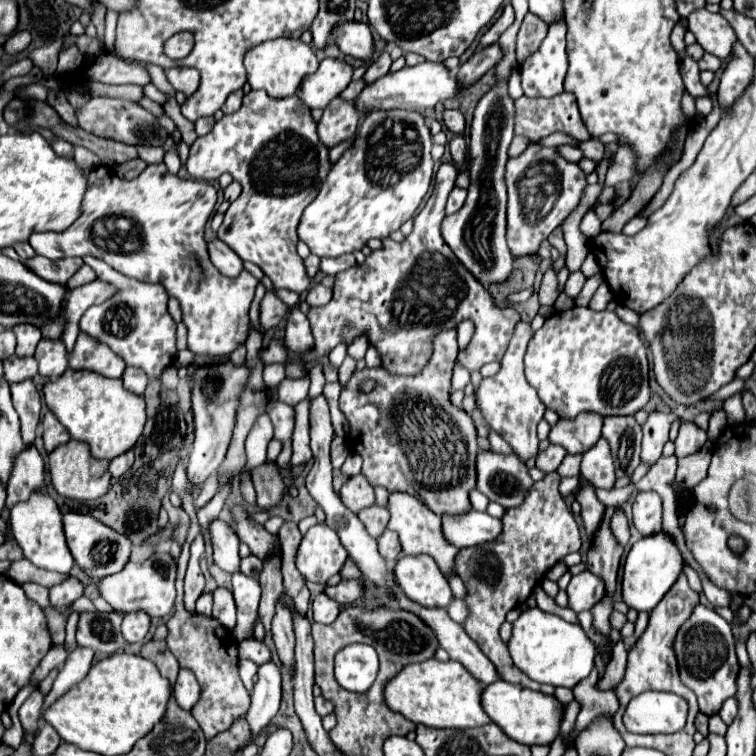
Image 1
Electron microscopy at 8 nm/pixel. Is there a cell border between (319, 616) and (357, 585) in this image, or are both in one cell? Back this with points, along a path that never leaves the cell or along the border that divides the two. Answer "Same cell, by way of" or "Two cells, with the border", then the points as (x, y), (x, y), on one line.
Two cells, with the border (325, 591), (327, 591), (328, 596), (331, 596), (333, 599), (336, 599), (338, 601), (338, 604), (341, 604), (342, 608)

